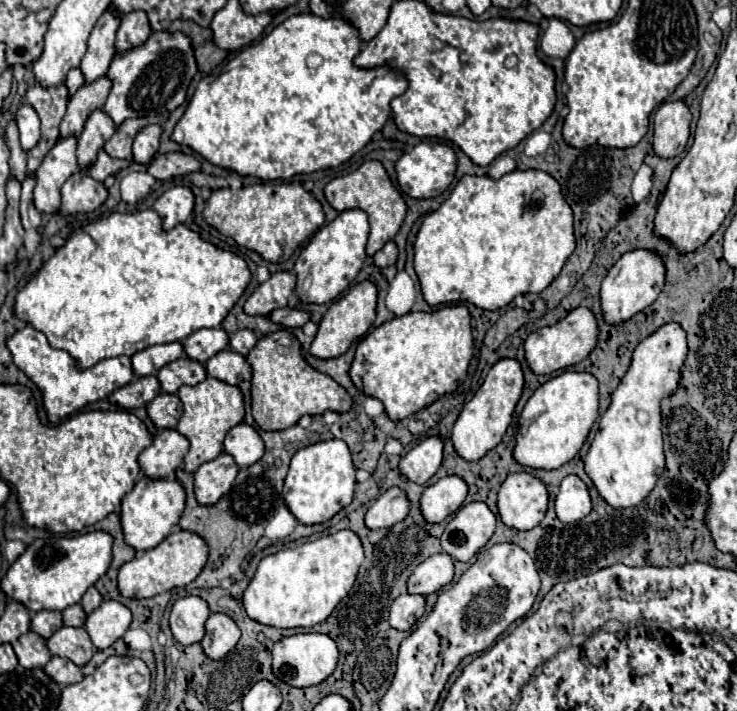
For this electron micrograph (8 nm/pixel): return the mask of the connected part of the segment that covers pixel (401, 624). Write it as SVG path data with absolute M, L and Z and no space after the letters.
M405 593L393 601L389 609L389 625L397 631L409 631L423 613L425 613L425 597Z

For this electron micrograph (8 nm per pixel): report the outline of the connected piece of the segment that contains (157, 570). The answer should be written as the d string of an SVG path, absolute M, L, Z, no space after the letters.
M175 529L167 539L163 539L157 547L137 553L135 559L125 563L119 571L117 585L119 593L129 599L149 599L159 593L171 591L175 587L189 585L205 567L207 563L207 545L199 535L191 531Z

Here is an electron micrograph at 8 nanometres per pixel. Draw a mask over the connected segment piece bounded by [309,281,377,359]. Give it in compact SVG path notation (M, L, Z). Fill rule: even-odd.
M363 281L363 283L357 283L355 287L351 287L323 315L319 329L317 329L317 335L315 335L311 349L309 349L311 355L317 359L333 359L333 357L343 355L357 339L361 339L367 333L367 329L375 321L375 305L377 305L377 289L371 281Z

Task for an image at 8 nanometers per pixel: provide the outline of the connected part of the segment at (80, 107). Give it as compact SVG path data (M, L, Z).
M107 75L91 81L91 83L83 83L75 95L71 95L69 105L67 105L67 113L61 121L61 137L65 135L81 135L81 129L85 125L87 115L93 109L103 107L109 91L111 91L111 79Z

